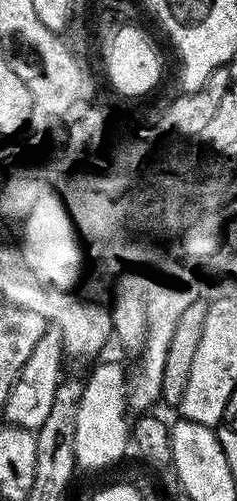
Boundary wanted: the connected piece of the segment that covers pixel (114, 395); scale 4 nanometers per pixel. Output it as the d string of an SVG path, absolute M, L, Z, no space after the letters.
M102 360L94 364L84 378L85 390L79 399L79 416L75 426L75 459L84 469L105 469L113 465L131 445L131 417L127 412L127 369L117 361Z

